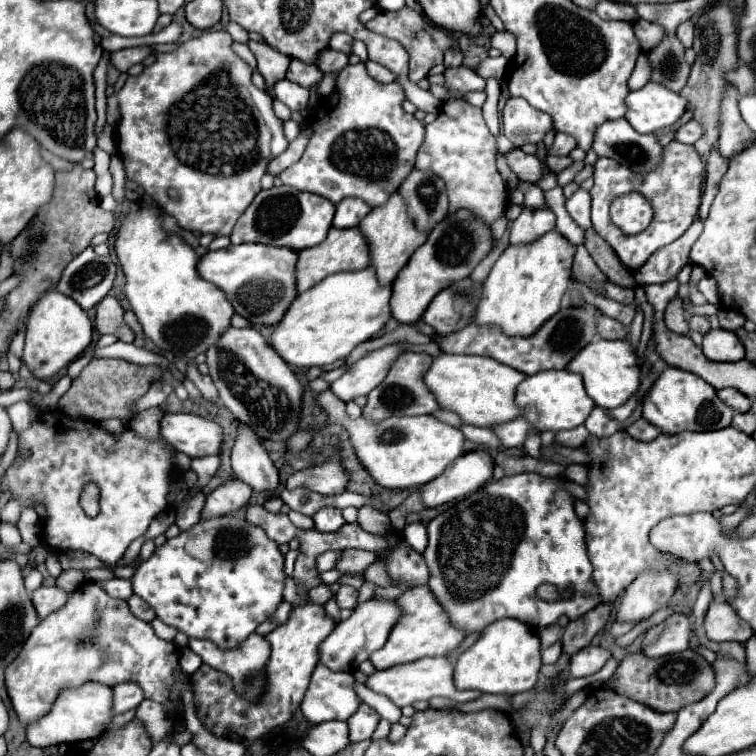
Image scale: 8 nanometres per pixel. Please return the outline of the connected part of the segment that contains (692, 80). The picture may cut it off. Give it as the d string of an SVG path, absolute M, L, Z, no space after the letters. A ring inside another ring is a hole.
M716 3L710 9L704 11L704 15L696 21L696 37L694 37L694 53L696 61L692 63L692 71L688 77L686 87L680 91L680 95L688 101L686 111L692 113L692 119L702 123L704 133L702 139L694 145L698 155L702 157L702 163L706 165L706 155L714 149L718 135L720 135L720 103L724 99L724 91L728 89L728 81L724 75L728 71L734 71L738 67L738 57L736 57L736 25L734 25L734 13L728 5Z

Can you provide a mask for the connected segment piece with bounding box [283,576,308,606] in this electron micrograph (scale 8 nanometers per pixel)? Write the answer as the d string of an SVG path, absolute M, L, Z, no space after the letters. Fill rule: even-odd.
M289 576L285 579L283 599L292 605L302 606L308 603L306 596L299 596L296 592L296 585Z

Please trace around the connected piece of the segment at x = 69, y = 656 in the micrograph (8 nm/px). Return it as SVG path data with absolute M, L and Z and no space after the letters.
M84 583L70 595L68 603L62 609L50 613L32 629L18 657L4 671L6 671L8 697L18 715L18 721L22 721L22 725L30 725L42 719L42 715L50 713L50 707L60 691L80 687L86 681L98 681L110 687L124 681L138 681L140 687L144 689L146 699L162 703L170 717L180 717L184 713L184 703L182 703L182 687L172 675L174 667L178 667L178 647L174 643L160 639L150 623L134 617L126 601L106 595L106 591L102 591L102 587L96 583Z

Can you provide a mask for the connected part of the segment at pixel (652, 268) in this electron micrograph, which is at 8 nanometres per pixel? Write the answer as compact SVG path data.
M700 217L694 219L690 229L676 239L674 243L658 249L636 273L636 281L640 285L652 285L652 283L666 283L670 279L676 279L676 275L682 271L682 267L688 263L688 253L692 243L700 237L704 223Z

